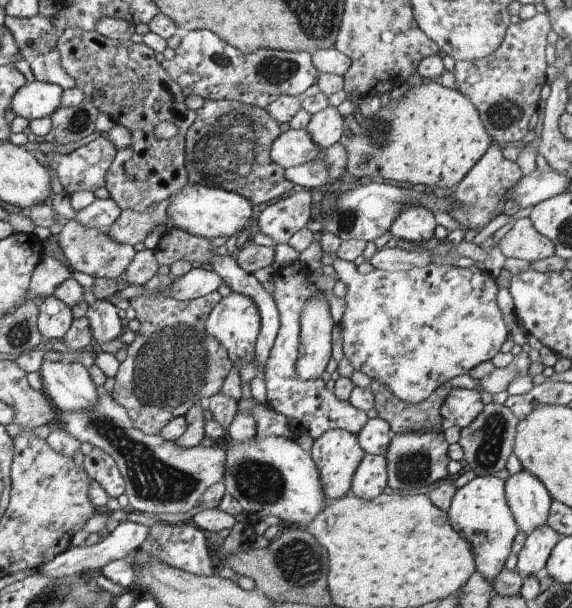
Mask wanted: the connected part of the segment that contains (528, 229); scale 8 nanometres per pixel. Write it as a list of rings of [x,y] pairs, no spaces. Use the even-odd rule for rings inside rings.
[[[530,217],[517,219],[516,224],[499,241],[501,253],[506,258],[537,262],[554,255],[555,246],[549,238],[535,230]]]

